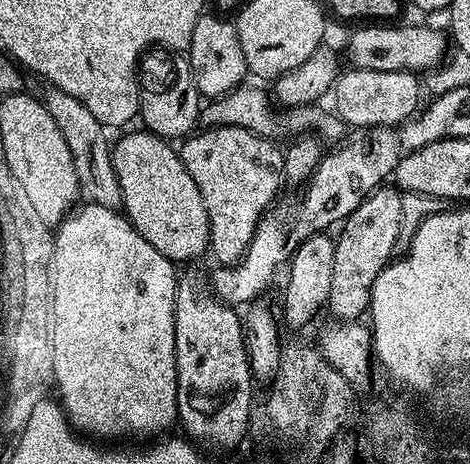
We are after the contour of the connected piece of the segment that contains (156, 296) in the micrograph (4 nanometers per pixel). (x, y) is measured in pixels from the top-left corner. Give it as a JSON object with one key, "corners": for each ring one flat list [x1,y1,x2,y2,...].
{"corners":[[88,202,88,203,87,203,87,204,84,204,84,207,82,207,82,206,83,206,83,205,81,205,81,206,80,206,80,207,79,207,79,208,76,208,76,209,73,209,73,210,72,210,72,211,71,211,71,213,69,213,69,214,68,214,68,215,67,215,67,217,65,217,65,219,64,219,64,221,63,221,63,222,61,222,61,223,60,223,60,225,59,225,59,227,58,227,58,229,57,229,57,230,56,230,56,231,55,231,55,234,54,234,54,235,55,235,55,243,56,243,56,251,55,251,55,252,54,252,54,273,55,273,55,299,54,299,54,314,53,314,53,316,54,316,54,334,53,334,53,336,52,336,52,340,51,340,51,352,52,352,52,358,53,358,53,376,54,376,54,378,55,378,55,383,54,383,54,386,55,386,55,389,56,389,56,390,57,390,57,388,58,388,58,389,60,389,60,395,58,395,58,401,59,401,59,403,60,403,60,405,61,405,61,406,63,406,63,407,64,407,64,412,65,412,65,414,67,414,67,415,68,415,68,420,69,420,69,422,71,422,71,423,72,423,72,425,73,425,73,427,75,427,75,429,76,429,76,430,77,430,77,431,80,431,80,432,81,432,81,433,84,433,84,434,85,434,85,435,88,435,88,434,94,434,94,435,96,435,96,436,100,436,100,437,102,437,102,438,110,438,110,439,106,439,106,440,116,440,116,439,112,439,112,438,148,438,148,439,144,439,144,440,152,440,152,439,155,439,155,438,156,438,156,437,157,437,157,436,160,436,160,435,163,435,163,434,164,434,164,433,165,433,165,432,168,432,168,431,164,431,164,432,163,432,163,430,168,430,168,429,170,429,170,428,171,428,171,426,172,426,172,425,173,425,173,426,174,426,174,427,175,427,175,426,176,426,176,425,177,425,177,422,178,422,178,419,177,419,177,417,176,417,176,409,177,409,177,408,178,408,178,388,177,388,177,387,176,387,176,353,175,353,175,352,174,352,174,316,175,316,175,315,176,315,176,287,177,287,177,285,178,285,178,273,177,273,177,274,176,274,176,270,177,270,177,267,176,267,176,266,175,266,175,265,174,265,174,264,173,264,173,263,172,263,172,262,171,262,171,261,170,261,170,259,169,259,169,258,167,258,167,257,166,257,166,256,162,256,162,252,158,252,158,248,154,248,154,244,146,244,146,240,142,240,142,236,141,236,141,235,140,235,140,233,138,233,138,232,137,232,137,231,136,231,136,229,135,229,135,228,133,228,133,227,132,227,132,225,131,225,131,224,129,224,129,222,128,222,128,220,127,220,127,217,125,217,125,215,124,215,124,214,123,214,123,213,121,213,121,211,120,211,120,210,119,210,119,209,115,209,115,210,111,210,111,209,110,209,110,208,106,208,106,207,105,207,105,206,99,206,99,205,98,205,98,204,94,204,94,203,93,203,93,202]]}

